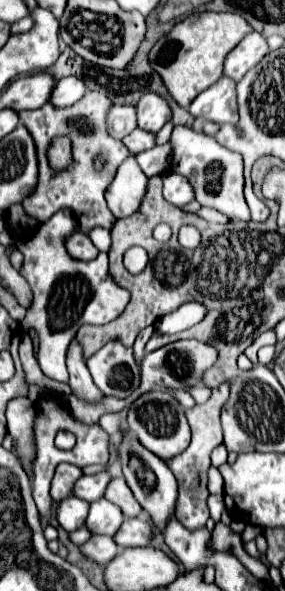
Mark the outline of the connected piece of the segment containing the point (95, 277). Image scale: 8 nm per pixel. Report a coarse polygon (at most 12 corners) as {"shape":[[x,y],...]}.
{"shape":[[72,211],[16,241],[44,375],[68,383],[80,325],[116,319],[128,289],[106,253],[68,255]]}

